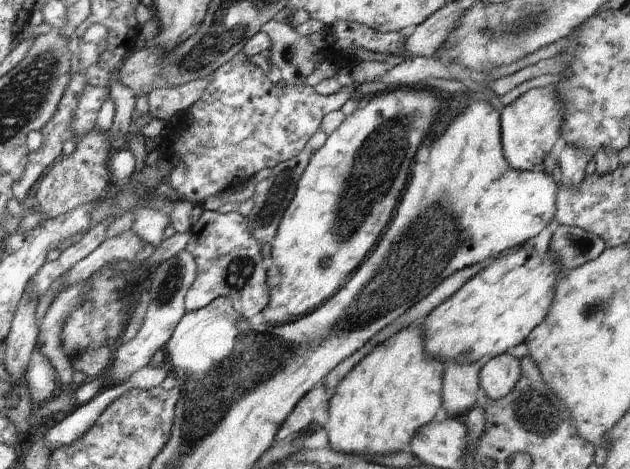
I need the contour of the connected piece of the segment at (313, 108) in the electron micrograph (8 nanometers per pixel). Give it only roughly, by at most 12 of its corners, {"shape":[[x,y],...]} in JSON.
{"shape":[[241,52],[177,118],[198,204],[295,158],[355,95],[279,88]]}

